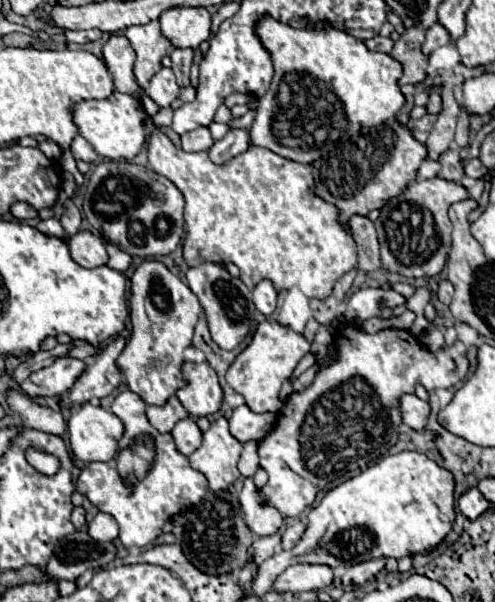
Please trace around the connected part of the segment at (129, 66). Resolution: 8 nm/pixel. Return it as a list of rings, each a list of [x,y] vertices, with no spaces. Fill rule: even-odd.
[[[124,35],[110,37],[104,45],[104,61],[114,79],[114,87],[120,93],[128,93],[140,101],[142,89],[134,81],[134,49]]]

